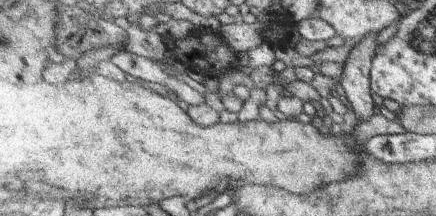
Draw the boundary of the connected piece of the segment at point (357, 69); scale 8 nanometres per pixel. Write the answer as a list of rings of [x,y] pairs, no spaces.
[[[374,33],[361,39],[357,45],[349,49],[350,55],[344,70],[342,85],[347,90],[348,100],[356,116],[363,121],[370,120],[378,109],[372,96],[371,72],[382,45],[384,44],[380,43],[380,34]]]

